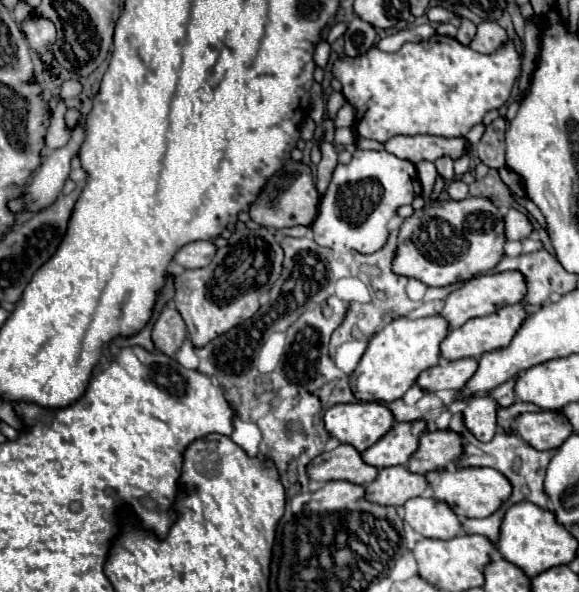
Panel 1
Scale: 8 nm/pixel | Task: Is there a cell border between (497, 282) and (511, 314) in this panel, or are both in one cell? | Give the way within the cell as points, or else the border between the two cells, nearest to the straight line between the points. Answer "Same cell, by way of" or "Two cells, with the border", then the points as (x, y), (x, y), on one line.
Two cells, with the border (451, 329), (457, 329), (458, 327), (461, 327), (470, 319), (491, 315), (492, 313), (498, 311), (499, 308), (502, 308), (503, 306), (523, 302)

